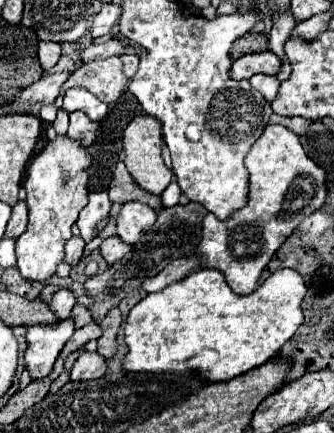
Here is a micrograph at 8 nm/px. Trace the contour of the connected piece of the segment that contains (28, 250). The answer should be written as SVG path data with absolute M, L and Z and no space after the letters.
M58 135L54 141L48 141L46 147L34 155L32 163L28 165L24 189L26 189L26 205L28 205L28 227L16 239L16 257L18 269L22 277L28 281L46 281L50 275L56 273L60 261L64 261L64 243L72 237L72 225L78 219L78 213L88 203L88 167L92 165L92 157L88 149L66 135Z

